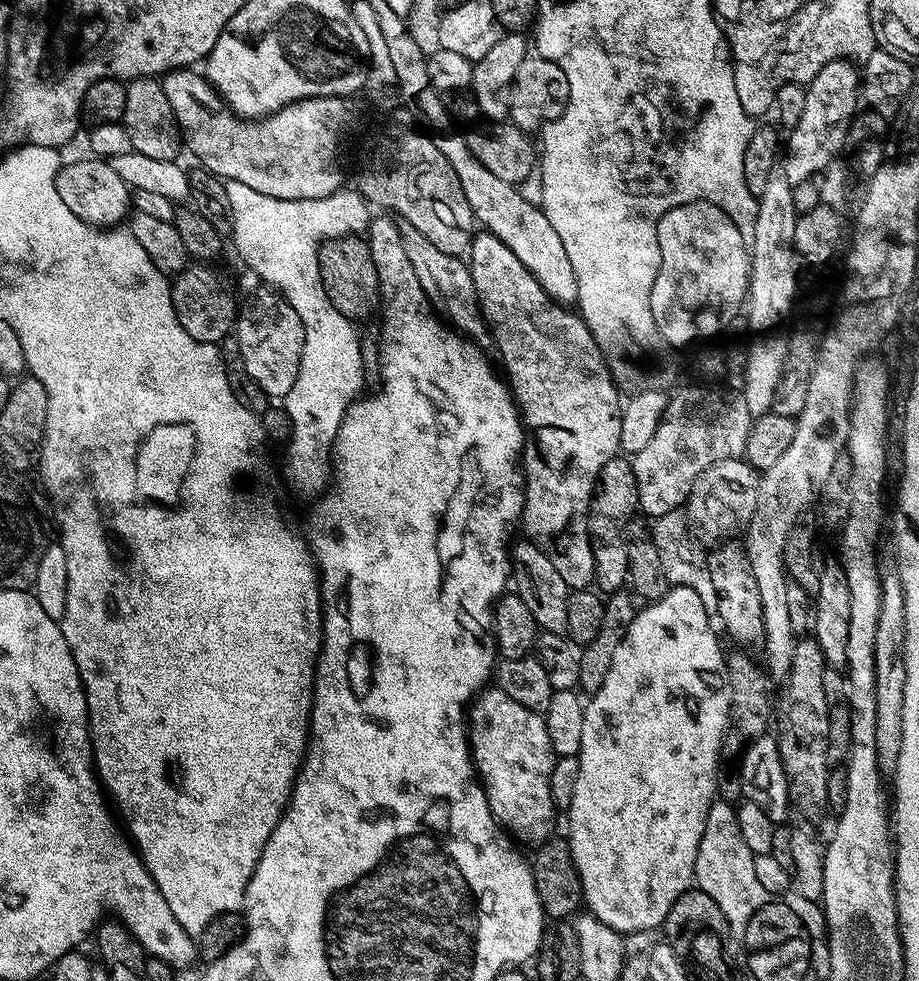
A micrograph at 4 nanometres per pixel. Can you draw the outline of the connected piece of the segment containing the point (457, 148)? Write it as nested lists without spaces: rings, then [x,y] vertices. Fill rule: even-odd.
[[[460,136],[439,137],[438,143],[446,162],[458,174],[458,182],[462,182],[462,194],[466,194],[466,202],[470,202],[470,210],[477,221],[480,220],[485,229],[494,233],[534,274],[534,278],[546,290],[546,294],[561,305],[568,306],[576,300],[576,279],[570,264],[570,254],[566,254],[566,246],[562,246],[562,238],[558,238],[558,230],[550,226],[550,218],[546,218],[543,207],[531,204],[523,196],[521,189],[515,184],[498,178],[492,174],[474,156],[471,143]]]

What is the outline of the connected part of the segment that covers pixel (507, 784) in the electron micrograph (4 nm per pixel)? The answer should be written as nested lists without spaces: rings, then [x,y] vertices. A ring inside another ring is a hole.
[[[492,686],[472,708],[470,759],[488,794],[492,817],[505,833],[531,846],[539,846],[553,835],[558,809],[550,794],[550,774],[558,757],[550,746],[550,734],[541,713],[518,706],[510,694]]]

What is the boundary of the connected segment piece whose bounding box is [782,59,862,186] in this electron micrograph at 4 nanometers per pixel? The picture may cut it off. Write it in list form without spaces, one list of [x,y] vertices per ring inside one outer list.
[[[831,60],[814,74],[812,81],[804,88],[806,106],[802,110],[798,126],[789,131],[788,158],[782,171],[789,176],[793,185],[807,183],[811,176],[824,170],[830,161],[837,159],[843,148],[850,122],[855,119],[856,95],[862,88],[862,76],[856,73],[857,65],[850,60]]]

